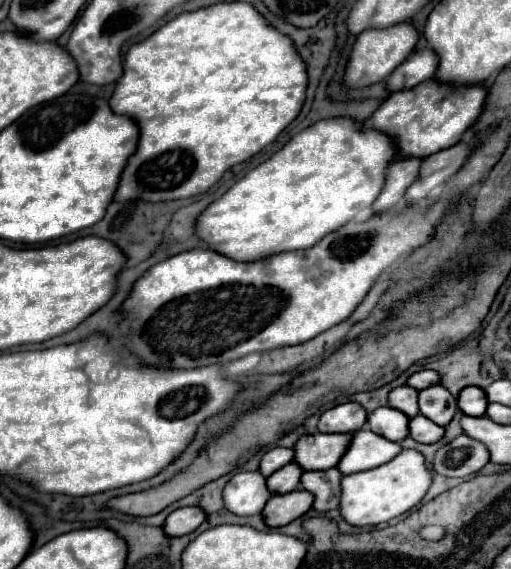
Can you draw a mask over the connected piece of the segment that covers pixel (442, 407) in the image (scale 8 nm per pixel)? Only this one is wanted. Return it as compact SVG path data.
M434 385L420 391L420 413L446 427L456 413L456 399L442 387Z

